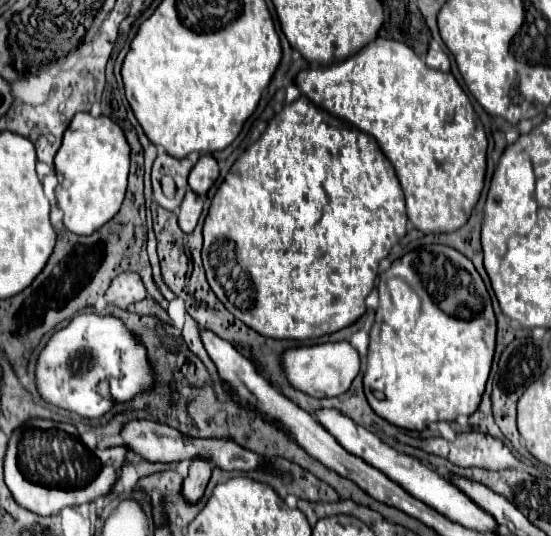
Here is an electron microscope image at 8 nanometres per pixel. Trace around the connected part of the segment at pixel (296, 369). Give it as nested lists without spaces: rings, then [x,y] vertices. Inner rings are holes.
[[[330,342],[292,348],[282,354],[282,364],[290,384],[314,398],[330,398],[344,394],[360,372],[360,356],[350,342]]]

